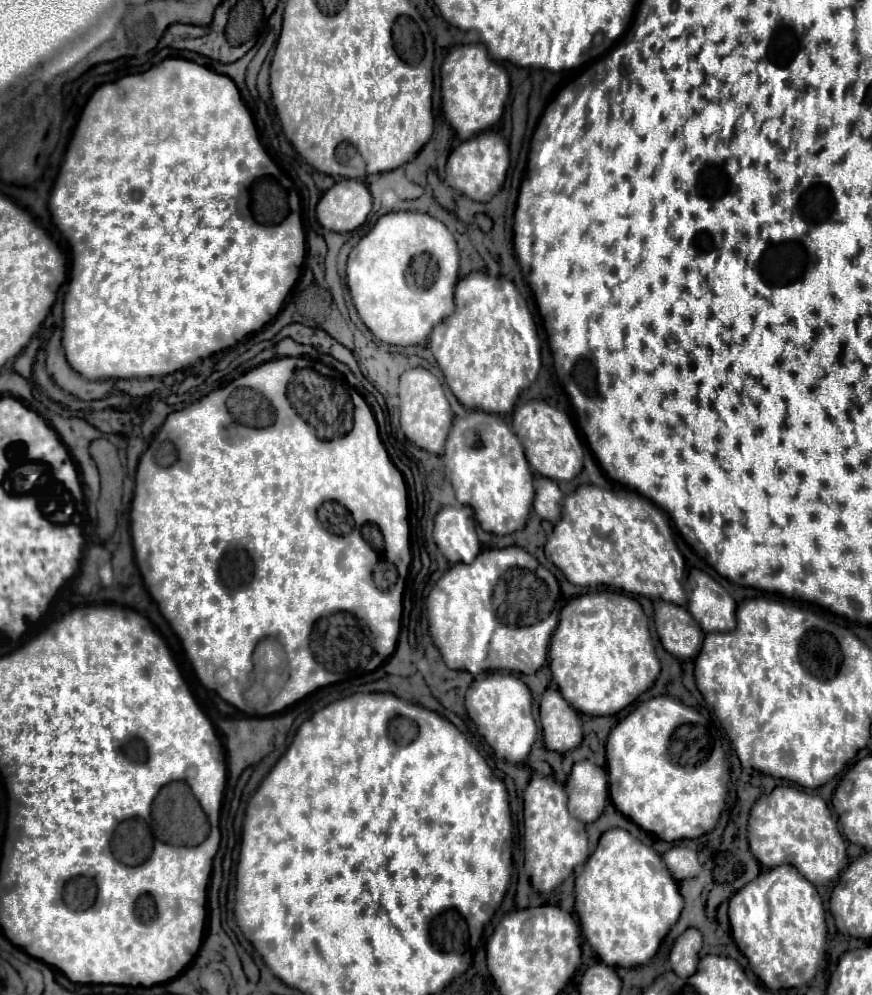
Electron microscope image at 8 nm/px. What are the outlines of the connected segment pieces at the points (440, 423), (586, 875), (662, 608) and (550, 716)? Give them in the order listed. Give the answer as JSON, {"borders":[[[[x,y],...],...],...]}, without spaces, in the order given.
{"borders":[[[[410,368],[400,376],[398,396],[400,396],[400,426],[406,438],[422,450],[440,454],[444,450],[444,442],[452,424],[452,410],[444,396],[440,380],[426,368]]],[[[622,828],[602,834],[594,854],[576,878],[576,912],[588,944],[606,966],[640,966],[654,958],[684,900],[660,854]]],[[[654,600],[654,624],[662,646],[676,658],[696,658],[702,646],[704,632],[696,626],[692,614],[686,608]]],[[[548,688],[540,702],[540,724],[544,732],[544,746],[566,754],[582,742],[582,722],[578,712],[564,702],[558,688]]]]}

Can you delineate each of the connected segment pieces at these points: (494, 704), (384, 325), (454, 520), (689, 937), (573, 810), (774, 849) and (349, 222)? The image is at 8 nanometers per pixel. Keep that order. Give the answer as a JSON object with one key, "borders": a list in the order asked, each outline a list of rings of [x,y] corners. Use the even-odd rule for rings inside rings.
{"borders":[[[[490,674],[484,680],[472,682],[466,692],[466,710],[498,758],[504,758],[510,764],[518,764],[528,758],[538,728],[532,718],[530,690],[520,678],[510,674]]],[[[388,212],[380,216],[374,228],[352,248],[346,282],[358,316],[378,340],[396,346],[412,346],[426,342],[432,328],[454,312],[458,264],[460,254],[456,240],[440,220],[422,212]],[[416,256],[422,256],[422,260],[426,256],[426,266],[422,262],[420,274],[422,288],[414,288],[406,282],[410,260]],[[434,264],[438,264],[436,276]]],[[[444,506],[434,518],[434,542],[450,564],[472,562],[480,552],[470,506]]],[[[688,928],[670,950],[672,970],[680,978],[690,978],[698,966],[698,952],[702,948],[702,934],[696,928]]],[[[582,760],[574,764],[570,778],[566,782],[566,792],[570,798],[570,814],[574,818],[580,818],[582,822],[594,822],[608,802],[606,772],[600,766]]],[[[778,786],[754,804],[748,820],[748,842],[762,866],[792,864],[814,884],[836,880],[848,866],[846,842],[838,832],[828,804],[820,796],[806,794],[795,786]]],[[[340,180],[324,192],[316,206],[318,222],[332,232],[350,232],[362,226],[372,210],[372,196],[360,180]]]]}

